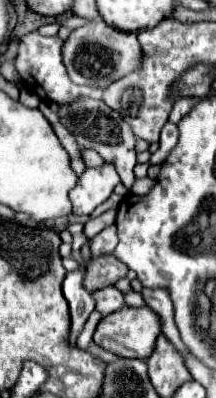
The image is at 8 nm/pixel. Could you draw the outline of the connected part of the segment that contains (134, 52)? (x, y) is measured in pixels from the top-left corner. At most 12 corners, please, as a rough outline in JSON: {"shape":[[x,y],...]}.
{"shape":[[93,21],[63,45],[77,85],[141,69],[137,33]]}

